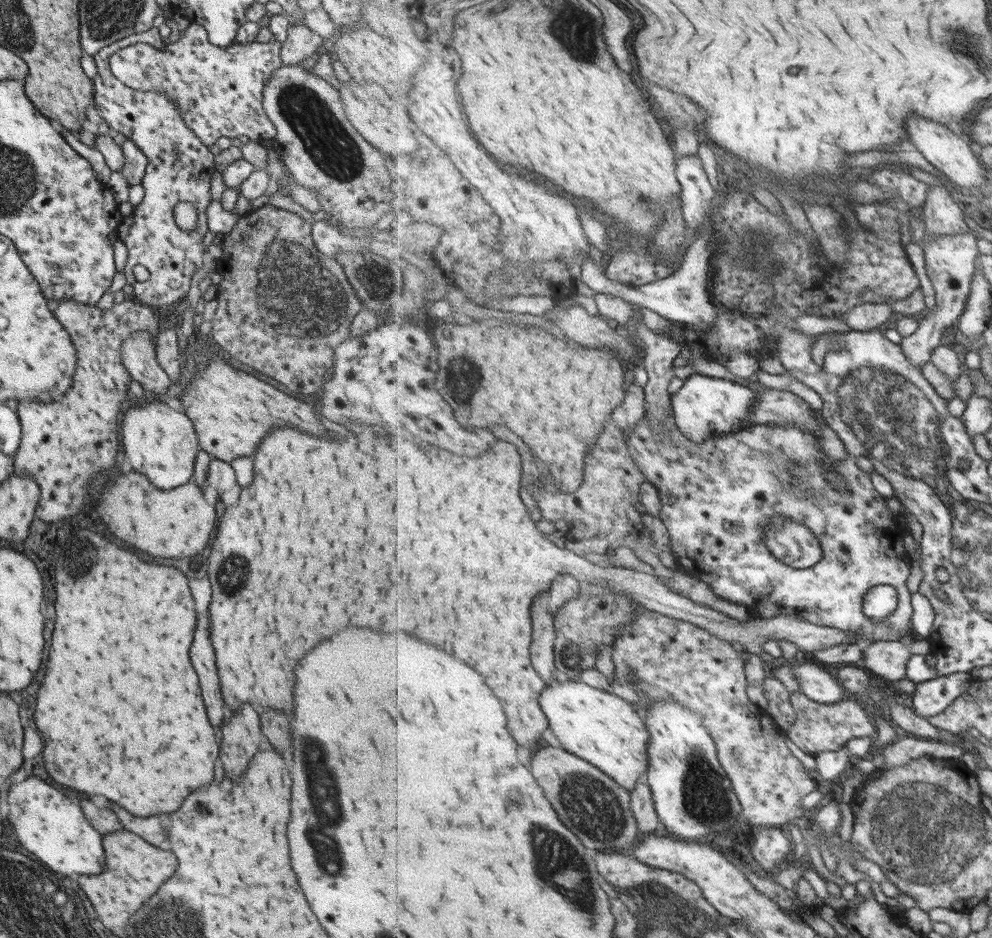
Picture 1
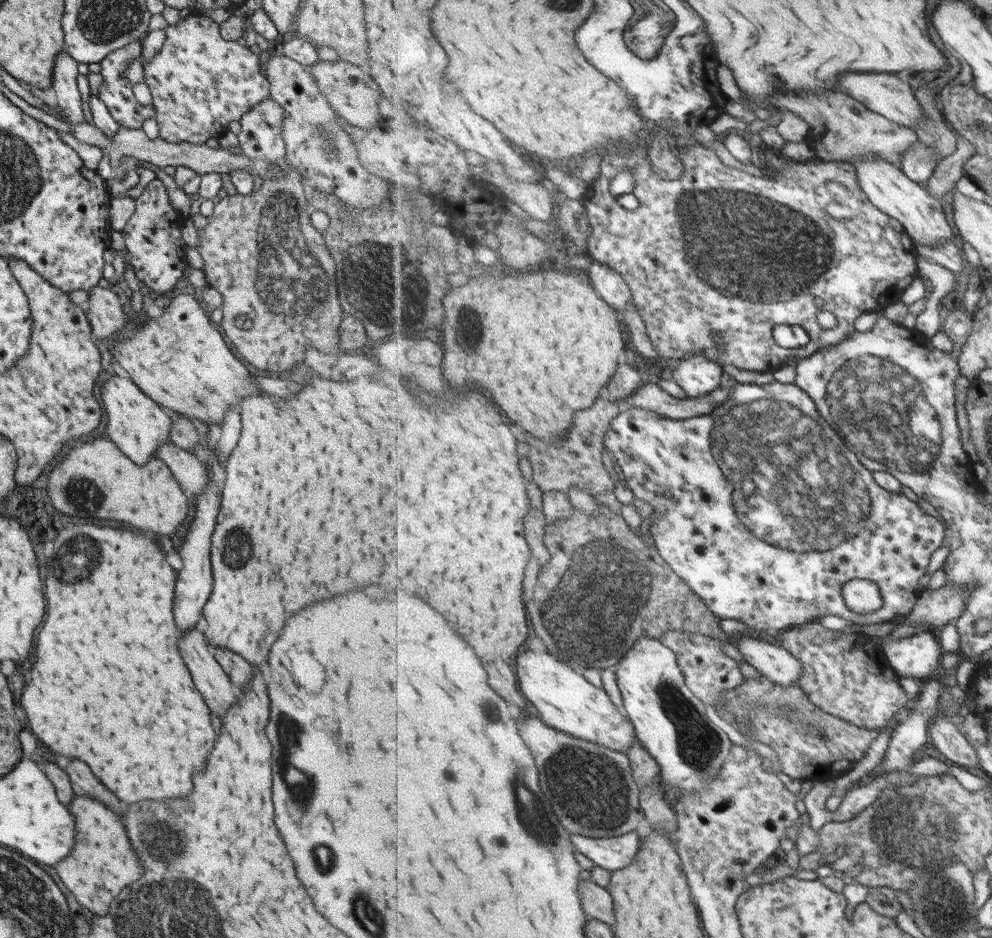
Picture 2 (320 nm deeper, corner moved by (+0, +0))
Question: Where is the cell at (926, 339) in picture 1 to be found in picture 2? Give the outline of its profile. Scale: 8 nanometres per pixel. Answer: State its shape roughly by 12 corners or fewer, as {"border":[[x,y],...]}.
{"border":[[851,162],[870,201],[915,246],[954,239],[943,204],[902,167]]}

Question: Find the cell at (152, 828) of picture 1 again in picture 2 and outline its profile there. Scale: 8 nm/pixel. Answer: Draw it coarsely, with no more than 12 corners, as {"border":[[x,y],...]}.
{"border":[[71,760],[65,772],[75,794],[93,796],[105,806],[115,798],[81,760]]}

